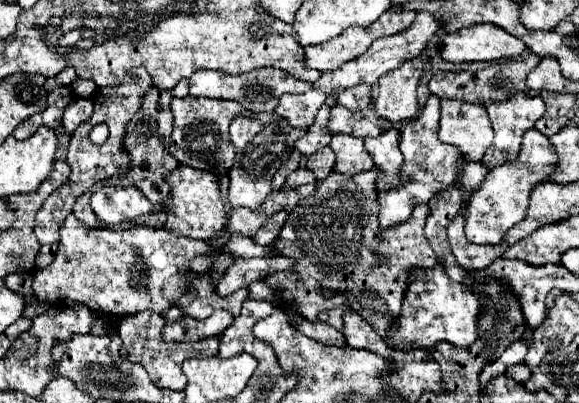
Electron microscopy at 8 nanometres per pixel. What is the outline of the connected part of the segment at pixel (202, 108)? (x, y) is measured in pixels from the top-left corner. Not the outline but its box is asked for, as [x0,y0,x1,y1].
[170,97,252,179]

